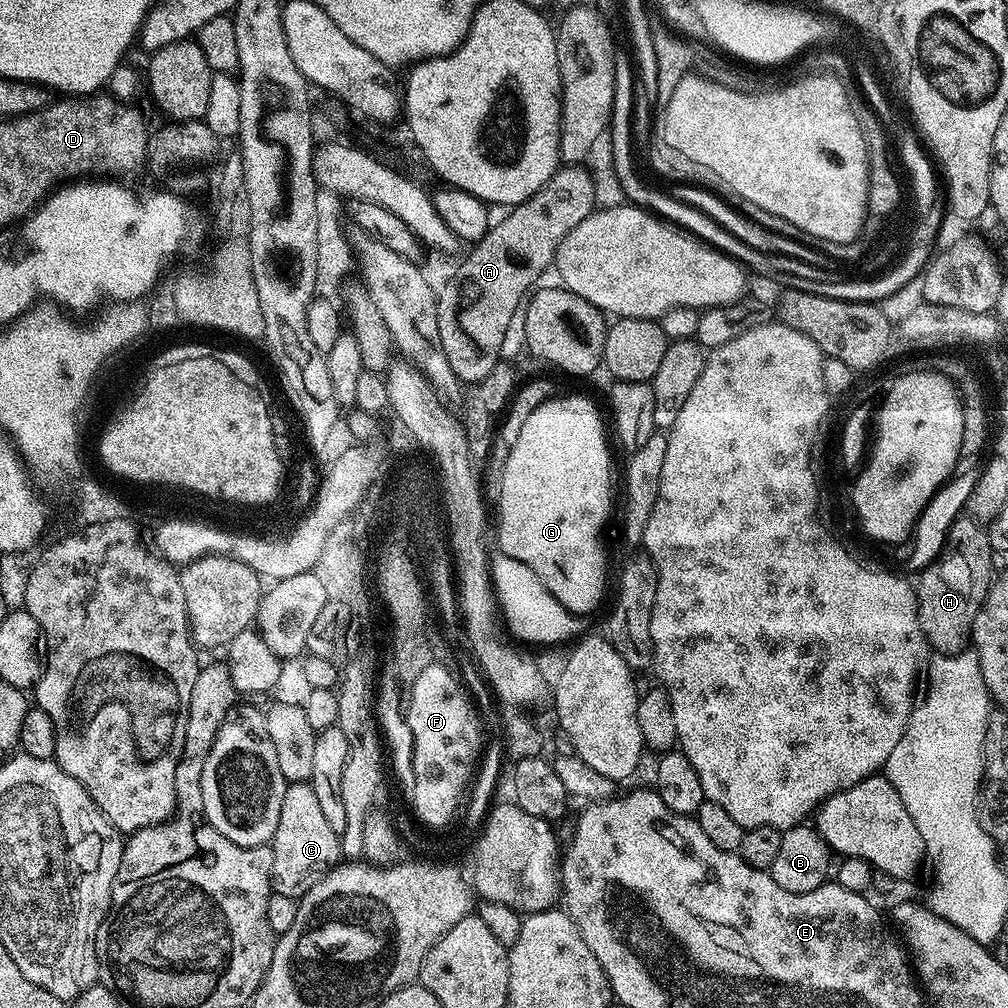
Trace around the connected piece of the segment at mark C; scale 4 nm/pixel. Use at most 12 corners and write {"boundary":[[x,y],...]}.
{"boundary":[[311,783],[288,784],[272,890],[299,901],[341,863]]}

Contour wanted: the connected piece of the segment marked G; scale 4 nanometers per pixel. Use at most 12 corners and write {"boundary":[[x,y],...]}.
{"boundary":[[557,395],[507,449],[504,548],[568,604],[604,596],[612,460]]}

